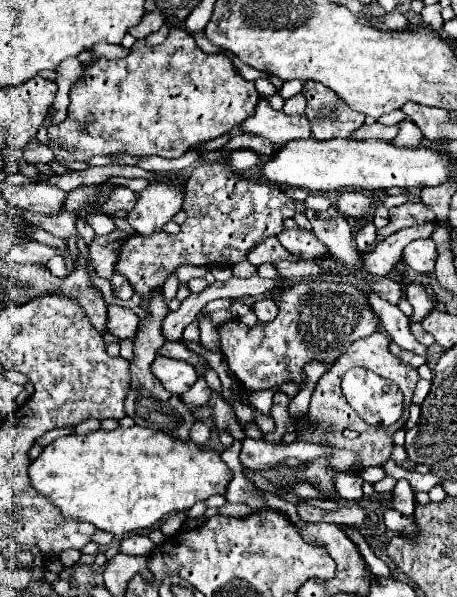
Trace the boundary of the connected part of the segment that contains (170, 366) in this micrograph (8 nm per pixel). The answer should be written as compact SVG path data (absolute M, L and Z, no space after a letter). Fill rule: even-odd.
M158 356L152 364L152 374L162 382L162 386L168 386L168 392L176 392L182 396L192 388L192 384L198 380L196 370L184 362L184 360L174 360L166 356ZM174 386L174 390L172 390Z

